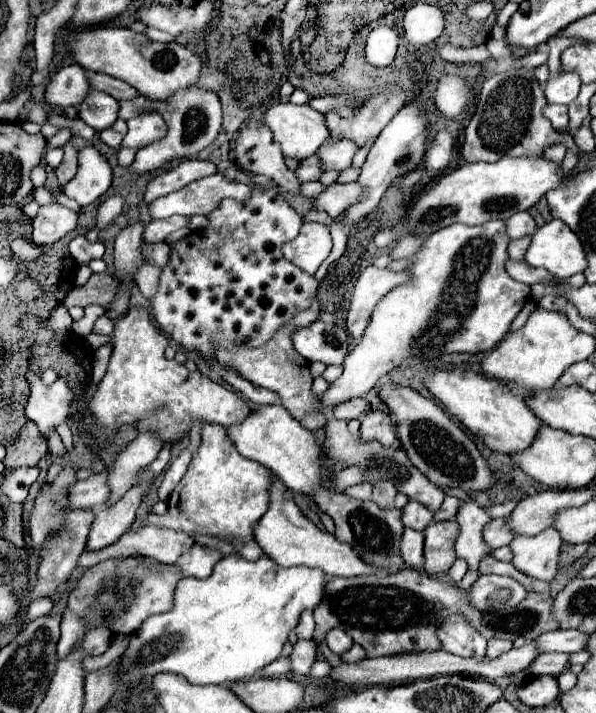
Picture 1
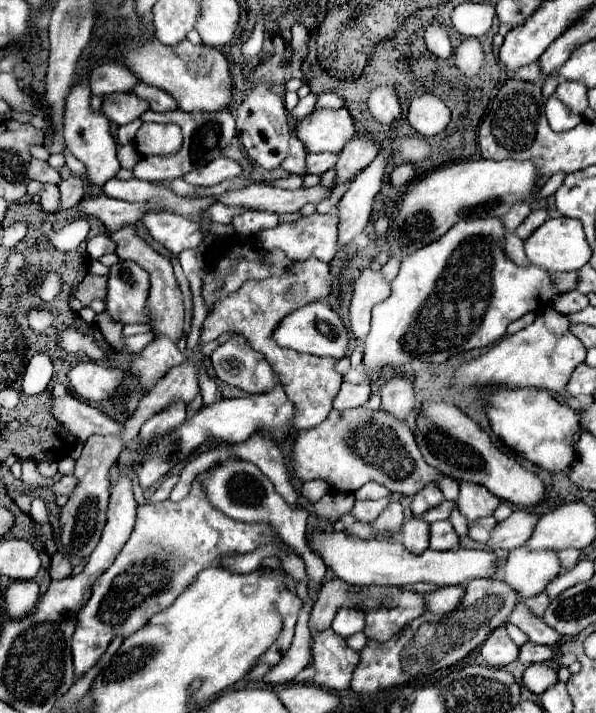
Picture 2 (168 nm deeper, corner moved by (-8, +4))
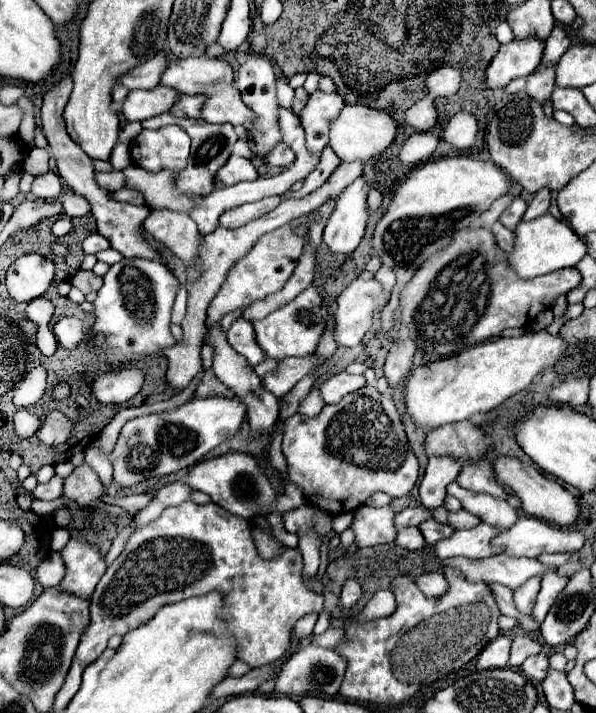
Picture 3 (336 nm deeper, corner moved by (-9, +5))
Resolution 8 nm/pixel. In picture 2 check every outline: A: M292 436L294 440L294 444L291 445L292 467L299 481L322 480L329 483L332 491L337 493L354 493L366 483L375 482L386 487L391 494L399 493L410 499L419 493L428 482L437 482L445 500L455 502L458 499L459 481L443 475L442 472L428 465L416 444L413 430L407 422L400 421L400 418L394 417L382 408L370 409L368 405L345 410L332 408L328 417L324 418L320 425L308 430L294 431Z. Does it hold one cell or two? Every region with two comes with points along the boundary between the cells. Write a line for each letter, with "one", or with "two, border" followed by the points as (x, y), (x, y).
A: one

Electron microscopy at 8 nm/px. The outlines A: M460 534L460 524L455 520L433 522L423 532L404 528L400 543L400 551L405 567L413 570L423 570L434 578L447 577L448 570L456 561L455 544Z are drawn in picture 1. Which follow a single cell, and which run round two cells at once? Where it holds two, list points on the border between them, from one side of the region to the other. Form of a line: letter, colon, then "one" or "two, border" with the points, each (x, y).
A: two, border (423, 531), (422, 550), (423, 569)

